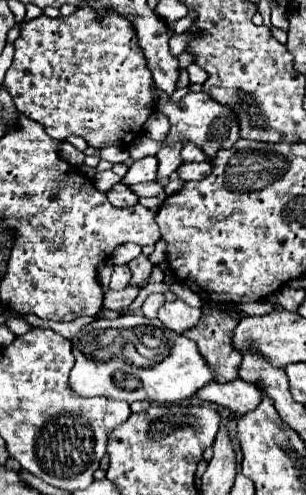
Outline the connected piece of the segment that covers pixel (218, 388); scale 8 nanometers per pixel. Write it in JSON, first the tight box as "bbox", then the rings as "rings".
{"bbox":[196,379,262,415],"rings":[[[236,379],[236,381],[230,381],[230,383],[212,381],[206,387],[202,387],[196,393],[196,397],[200,401],[220,405],[220,407],[232,411],[234,415],[242,415],[246,411],[256,409],[260,399],[262,399],[256,385],[246,383],[242,379]]]}

